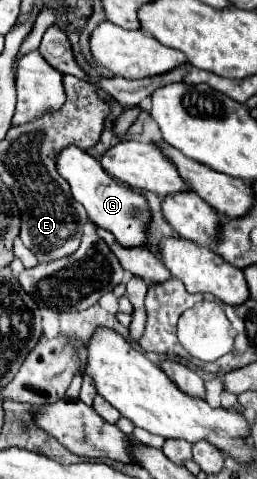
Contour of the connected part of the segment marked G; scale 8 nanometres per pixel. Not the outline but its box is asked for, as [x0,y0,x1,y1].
[57,145,149,247]

